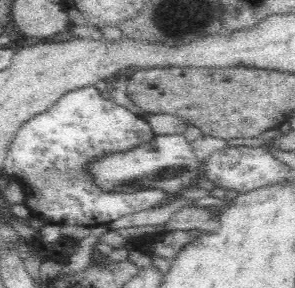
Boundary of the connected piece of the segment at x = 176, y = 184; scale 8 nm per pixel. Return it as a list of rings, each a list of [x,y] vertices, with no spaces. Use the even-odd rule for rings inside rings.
[[[182,134],[154,135],[148,143],[140,143],[134,149],[106,153],[90,163],[90,173],[94,183],[102,191],[134,193],[143,189],[164,190],[166,195],[175,195],[196,184],[198,177],[203,177],[203,162],[195,156],[192,142]]]

